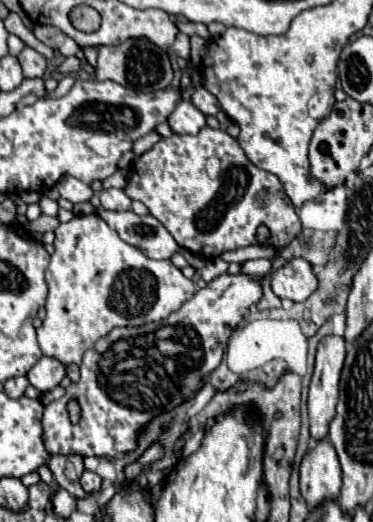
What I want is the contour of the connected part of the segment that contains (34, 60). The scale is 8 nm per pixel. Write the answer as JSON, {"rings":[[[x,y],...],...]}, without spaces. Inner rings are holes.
{"rings":[[[24,47],[22,53],[18,55],[18,61],[22,65],[22,73],[26,79],[42,77],[46,73],[46,57],[32,47]]]}

